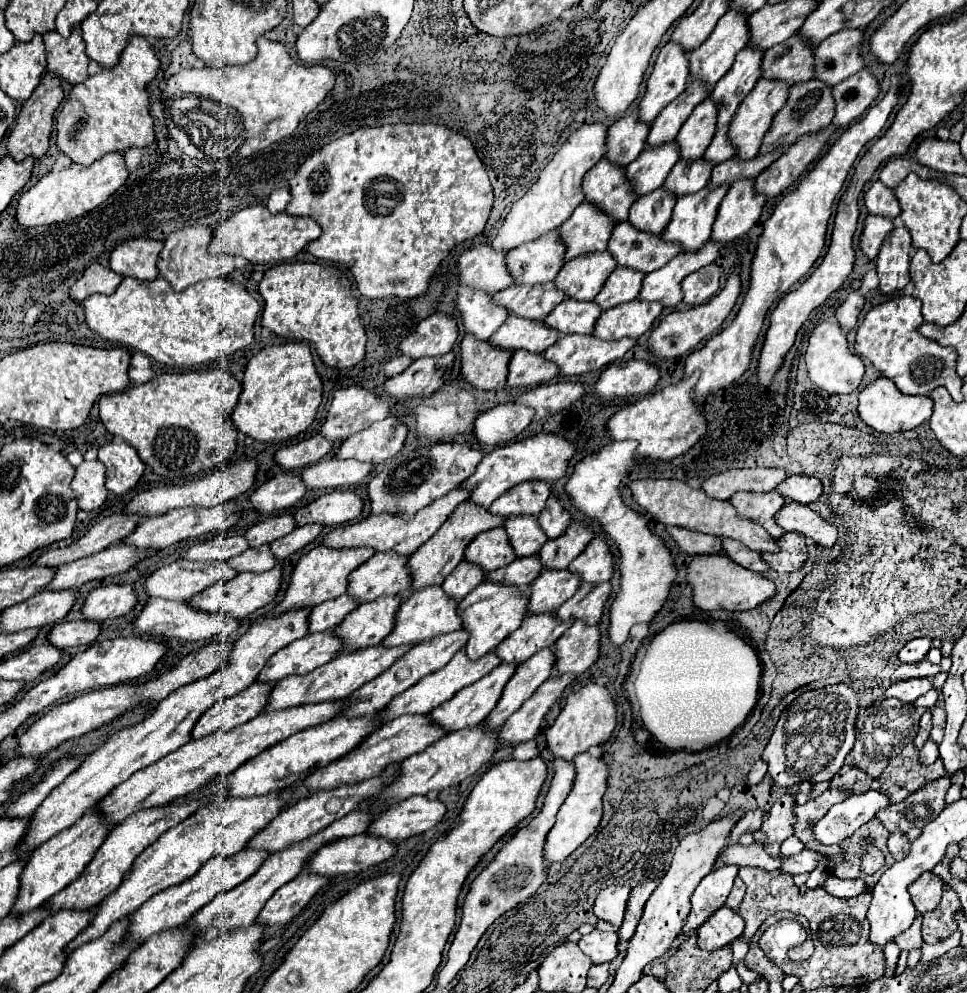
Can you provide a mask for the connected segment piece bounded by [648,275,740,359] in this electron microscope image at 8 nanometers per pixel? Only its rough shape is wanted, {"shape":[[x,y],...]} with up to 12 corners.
{"shape":[[730,275],[708,303],[672,311],[650,333],[650,355],[674,359],[718,333],[738,295]]}

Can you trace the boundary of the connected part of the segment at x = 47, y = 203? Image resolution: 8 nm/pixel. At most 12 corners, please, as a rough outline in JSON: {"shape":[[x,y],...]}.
{"shape":[[118,151],[50,171],[20,195],[16,221],[80,217],[126,179]]}

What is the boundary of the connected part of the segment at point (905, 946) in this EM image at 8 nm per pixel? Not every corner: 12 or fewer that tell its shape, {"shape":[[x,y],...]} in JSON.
{"shape":[[920,913],[914,925],[896,937],[900,951],[922,947]]}

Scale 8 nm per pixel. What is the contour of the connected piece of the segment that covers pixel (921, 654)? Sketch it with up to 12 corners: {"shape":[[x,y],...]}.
{"shape":[[914,639],[900,649],[902,663],[918,663],[930,649],[930,639]]}

